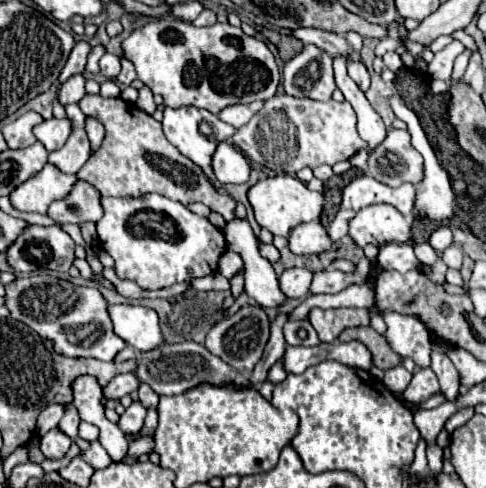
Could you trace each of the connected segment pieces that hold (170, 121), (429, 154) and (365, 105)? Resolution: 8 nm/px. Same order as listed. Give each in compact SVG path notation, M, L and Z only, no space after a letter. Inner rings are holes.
M190 106L190 108L178 108L178 110L166 108L166 110L164 110L162 126L164 126L166 138L168 138L168 140L170 140L186 158L190 158L194 164L198 164L198 166L206 172L206 178L210 180L210 184L214 184L214 188L216 188L218 192L228 194L228 190L226 190L222 184L218 184L218 180L214 180L214 172L212 172L210 160L212 160L212 154L216 152L216 146L218 146L220 142L228 140L228 138L236 132L236 128L230 126L230 124L226 124L226 122L222 122L222 120L220 120L218 116L214 116L214 114L210 114L210 112L206 112L206 110L200 110L200 108L192 108L192 106ZM200 122L208 122L208 124L212 126L212 130L214 130L212 138L200 134L200 130L198 130Z
M400 94L390 96L390 108L392 108L392 112L396 114L396 118L400 118L400 120L406 122L408 132L412 134L412 146L424 156L424 178L422 178L422 182L416 184L416 208L418 208L418 212L424 214L426 218L432 218L432 220L450 218L452 212L454 212L454 204L456 204L454 192L452 192L452 184L450 184L450 178L448 178L446 170L442 168L442 164L438 162L438 158L436 158L436 154L434 154L434 150L432 150L432 146L430 146L430 142L428 142L428 138L426 138L426 132L424 132L424 128L420 126L418 116L404 104L404 100L400 98Z
M334 58L334 76L336 76L336 86L342 90L344 98L352 104L358 116L358 124L356 124L358 134L368 144L368 152L372 152L386 138L386 126L380 114L370 106L366 96L354 84L354 80L346 74L346 58Z

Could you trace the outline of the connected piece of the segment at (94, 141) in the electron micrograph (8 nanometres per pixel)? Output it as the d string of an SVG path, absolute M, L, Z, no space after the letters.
M86 118L86 132L88 132L90 144L92 144L90 154L94 154L94 152L100 148L100 144L102 144L102 138L104 138L104 126L102 126L96 118Z

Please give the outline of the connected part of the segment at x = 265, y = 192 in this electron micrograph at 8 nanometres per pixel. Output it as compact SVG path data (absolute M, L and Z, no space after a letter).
M278 174L272 178L260 180L258 184L254 184L250 188L248 200L254 208L256 222L276 236L288 236L290 230L296 228L298 224L320 218L322 204L324 204L324 196L320 192L312 192L304 182L300 182L296 176L288 176L288 174Z

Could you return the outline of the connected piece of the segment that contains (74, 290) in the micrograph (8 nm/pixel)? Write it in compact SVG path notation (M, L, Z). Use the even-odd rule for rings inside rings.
M50 274L18 278L6 286L6 306L10 308L12 318L22 320L44 340L50 340L58 354L110 362L126 348L126 342L114 334L112 320L108 316L108 300L96 286L76 286Z

